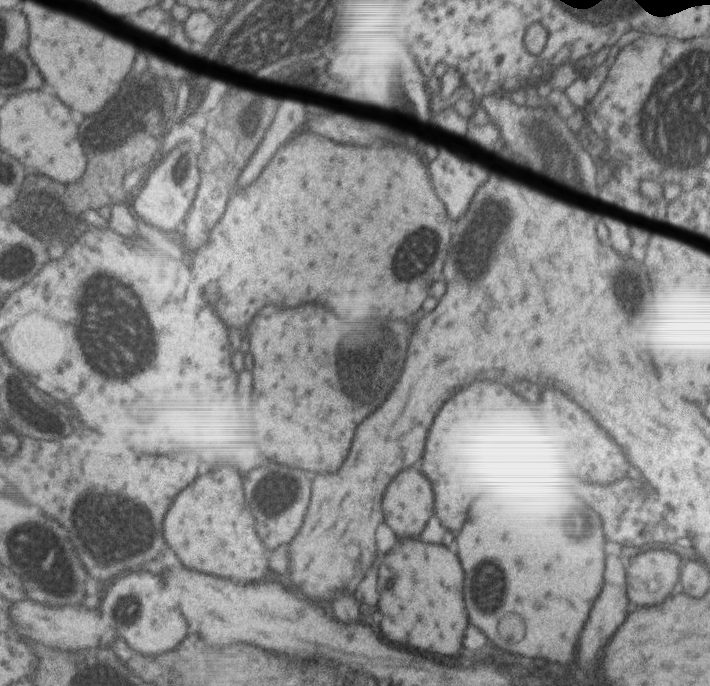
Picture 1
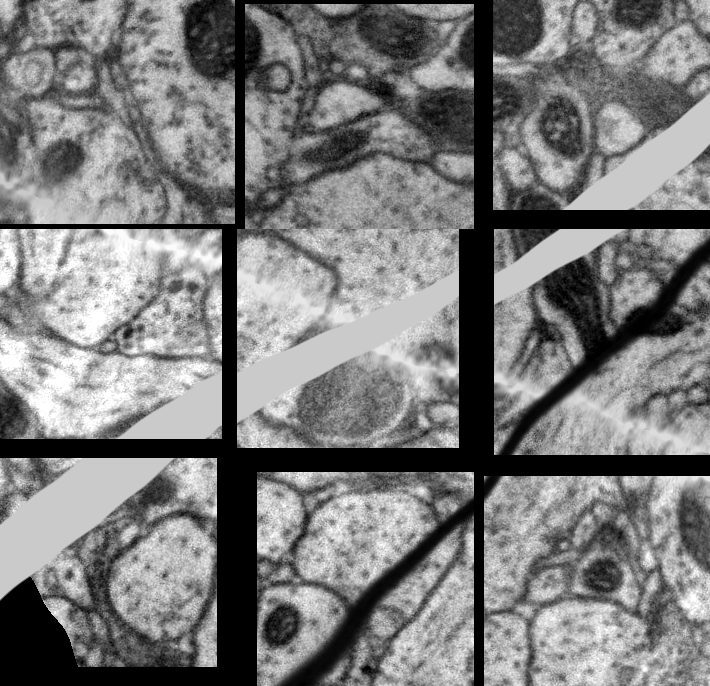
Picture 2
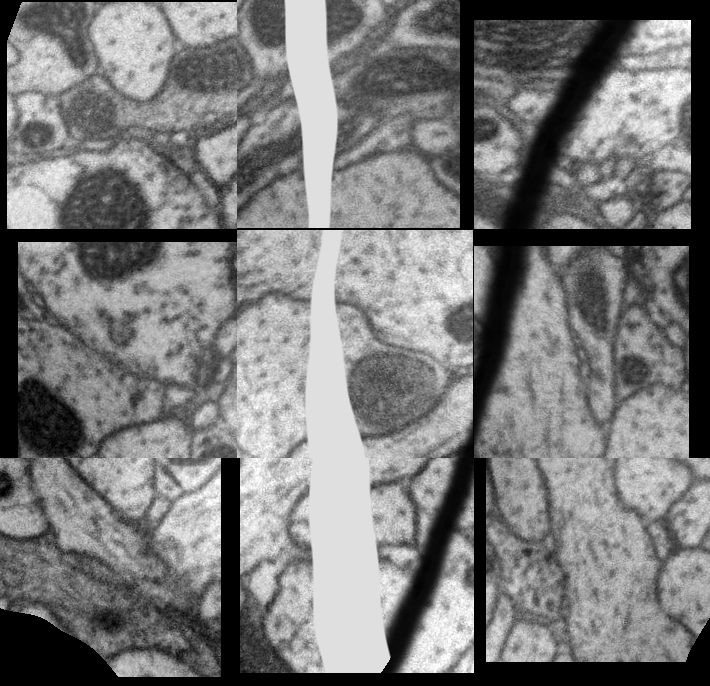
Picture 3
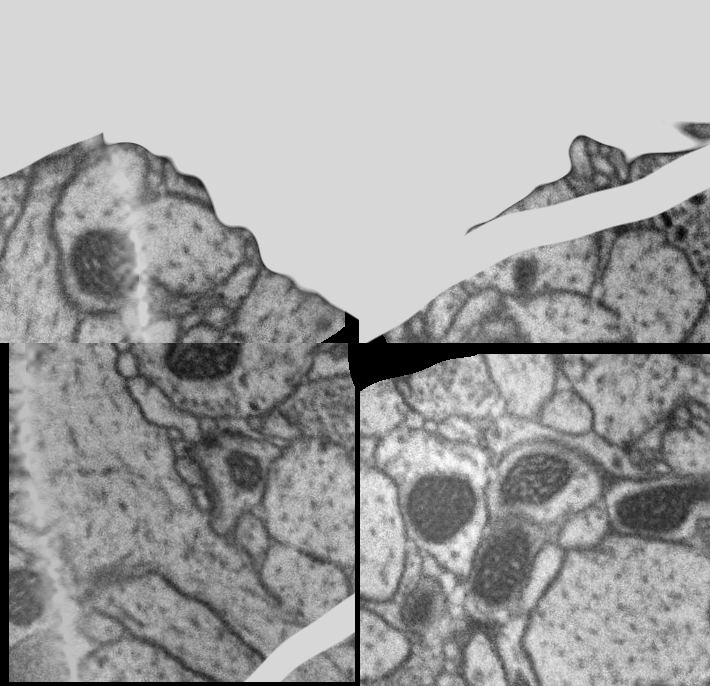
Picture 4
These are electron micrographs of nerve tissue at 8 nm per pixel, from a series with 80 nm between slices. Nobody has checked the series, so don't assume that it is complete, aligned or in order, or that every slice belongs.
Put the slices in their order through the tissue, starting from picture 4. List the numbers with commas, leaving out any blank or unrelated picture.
4, 2, 3, 1

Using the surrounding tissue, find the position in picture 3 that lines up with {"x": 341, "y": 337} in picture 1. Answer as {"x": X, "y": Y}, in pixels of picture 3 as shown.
{"x": 367, "y": 350}

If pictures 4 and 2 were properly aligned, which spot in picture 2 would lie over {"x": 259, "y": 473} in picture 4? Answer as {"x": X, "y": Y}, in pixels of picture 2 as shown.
{"x": 602, "y": 598}

